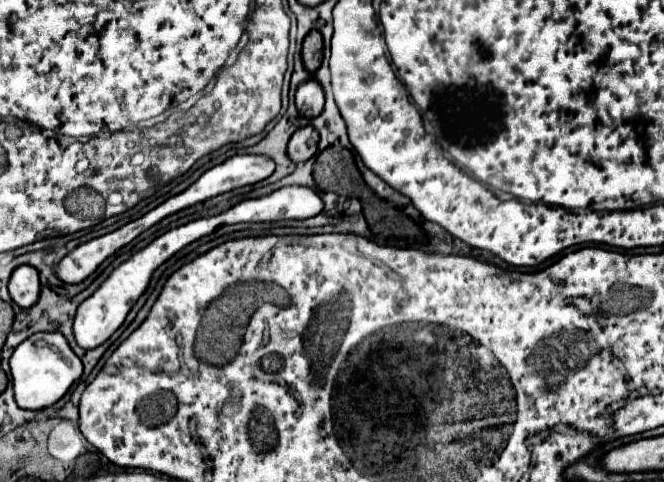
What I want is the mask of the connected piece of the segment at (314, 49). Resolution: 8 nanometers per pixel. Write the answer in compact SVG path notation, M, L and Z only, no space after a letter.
M311 30L305 40L303 40L303 50L301 50L303 66L307 72L315 72L321 66L323 60L323 38L317 30Z

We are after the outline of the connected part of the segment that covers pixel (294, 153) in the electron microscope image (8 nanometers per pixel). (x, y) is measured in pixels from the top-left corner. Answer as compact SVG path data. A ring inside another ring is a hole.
M311 126L299 128L291 140L289 140L289 148L287 148L287 156L299 164L299 162L307 162L315 152L317 152L317 144L319 144L319 134L313 130Z

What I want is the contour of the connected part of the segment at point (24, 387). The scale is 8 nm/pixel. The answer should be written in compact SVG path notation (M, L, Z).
M37 332L29 336L19 348L15 348L9 364L17 406L25 410L43 410L53 406L83 374L81 360L69 348L61 332Z

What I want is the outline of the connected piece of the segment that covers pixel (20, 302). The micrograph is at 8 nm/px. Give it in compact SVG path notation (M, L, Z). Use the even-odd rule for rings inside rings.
M19 266L11 274L9 294L17 306L21 306L21 308L33 306L39 300L39 288L41 288L39 274L33 266Z

